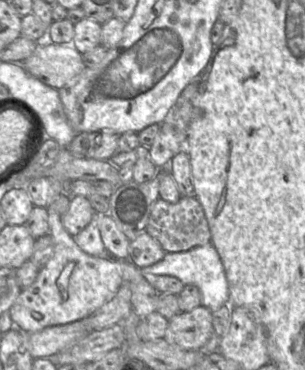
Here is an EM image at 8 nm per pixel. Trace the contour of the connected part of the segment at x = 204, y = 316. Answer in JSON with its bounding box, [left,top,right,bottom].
[163,305,213,350]

